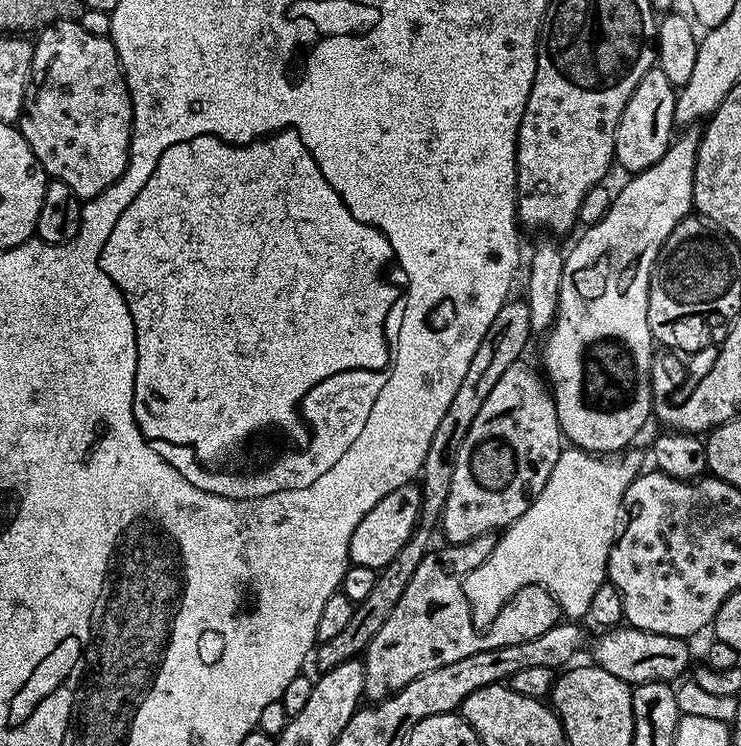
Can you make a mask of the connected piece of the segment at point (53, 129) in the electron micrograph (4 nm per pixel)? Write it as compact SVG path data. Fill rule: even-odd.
M58 20L39 29L32 50L32 72L18 127L40 164L53 180L66 182L81 201L92 200L119 183L132 150L132 99L116 48L108 36L89 34L76 20Z

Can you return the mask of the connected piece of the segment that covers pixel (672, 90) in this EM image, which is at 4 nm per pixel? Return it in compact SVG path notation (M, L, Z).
M658 66L649 67L646 74L640 76L638 86L632 87L630 98L624 102L622 114L616 122L616 155L618 162L628 171L635 174L654 166L666 154L668 145L674 139L676 123L677 89L666 78L666 74Z

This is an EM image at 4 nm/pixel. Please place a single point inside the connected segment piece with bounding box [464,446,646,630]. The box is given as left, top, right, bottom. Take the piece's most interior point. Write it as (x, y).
(563, 541)

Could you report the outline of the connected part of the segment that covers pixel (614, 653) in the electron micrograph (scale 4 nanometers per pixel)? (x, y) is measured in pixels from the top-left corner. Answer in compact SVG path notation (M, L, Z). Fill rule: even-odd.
M631 626L609 628L599 635L592 648L591 663L602 670L610 670L614 678L622 678L622 682L633 686L651 680L679 681L679 676L687 670L688 663L692 660L692 652L688 649L689 641L682 636L654 634Z

